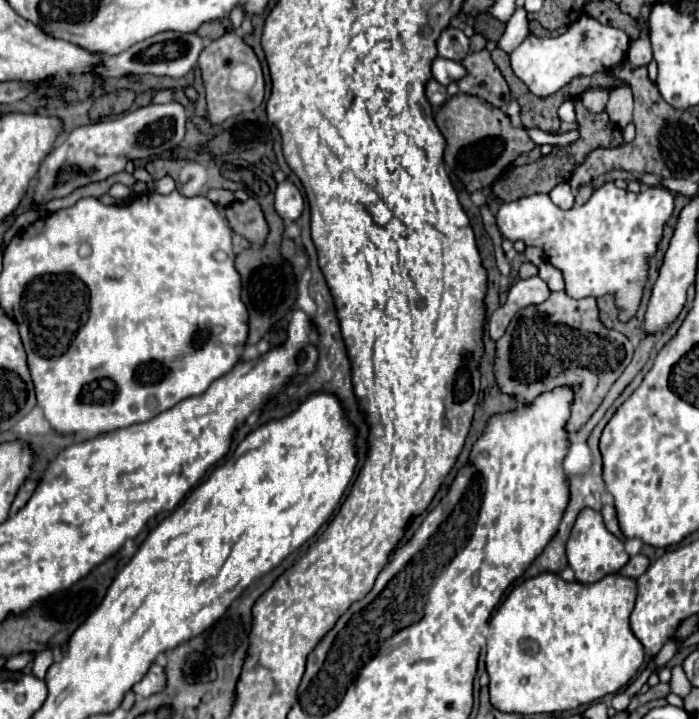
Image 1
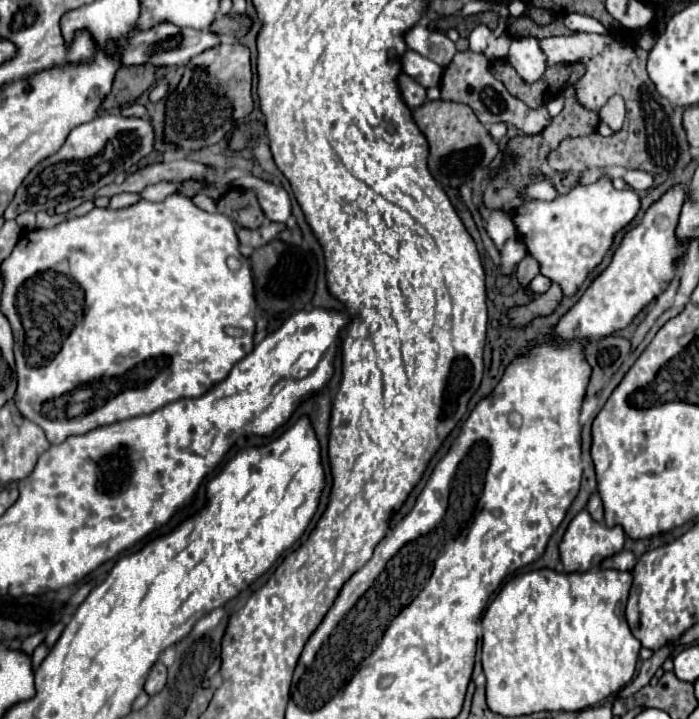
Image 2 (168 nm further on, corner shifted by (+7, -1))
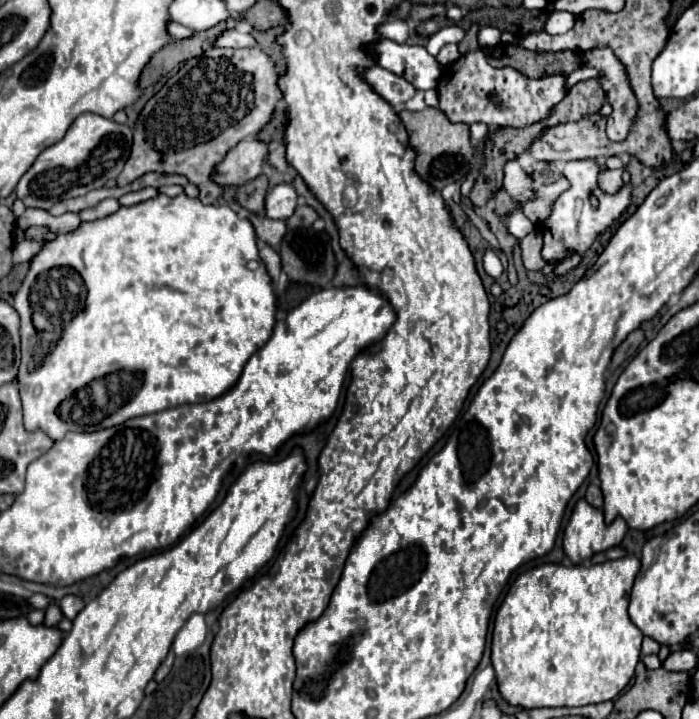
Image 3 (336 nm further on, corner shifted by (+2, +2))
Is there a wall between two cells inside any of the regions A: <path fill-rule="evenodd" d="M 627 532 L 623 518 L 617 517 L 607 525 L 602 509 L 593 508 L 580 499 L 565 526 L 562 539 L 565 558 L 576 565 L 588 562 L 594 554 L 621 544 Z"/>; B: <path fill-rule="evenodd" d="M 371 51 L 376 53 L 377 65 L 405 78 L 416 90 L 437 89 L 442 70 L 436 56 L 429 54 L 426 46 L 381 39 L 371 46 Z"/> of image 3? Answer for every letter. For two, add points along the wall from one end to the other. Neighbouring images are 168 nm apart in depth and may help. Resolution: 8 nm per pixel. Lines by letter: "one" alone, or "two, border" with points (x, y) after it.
A: one
B: one

